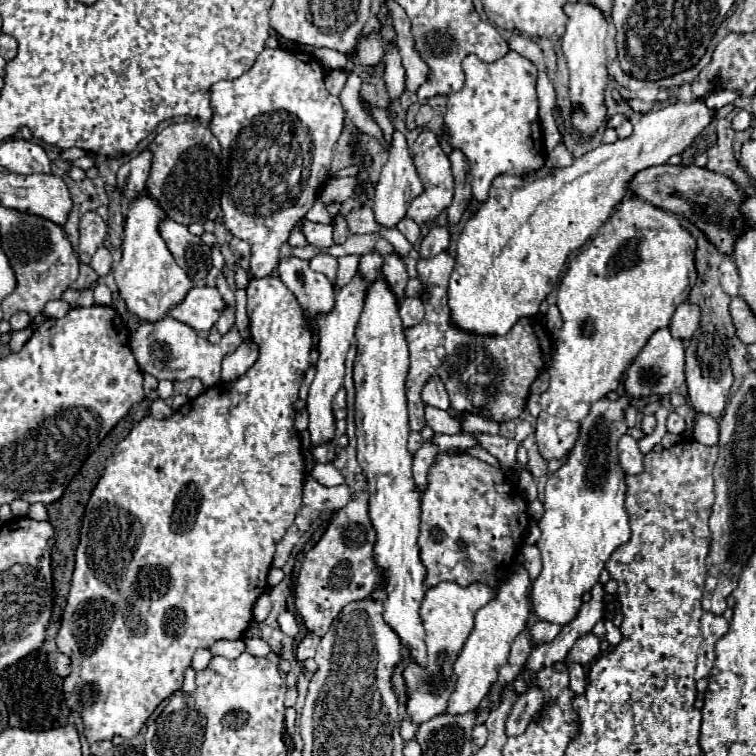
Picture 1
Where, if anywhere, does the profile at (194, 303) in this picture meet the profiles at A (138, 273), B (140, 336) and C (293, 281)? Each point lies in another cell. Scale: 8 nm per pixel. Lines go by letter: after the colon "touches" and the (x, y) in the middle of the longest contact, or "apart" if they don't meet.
A: touches (179, 302)
B: touches (183, 322)
C: apart

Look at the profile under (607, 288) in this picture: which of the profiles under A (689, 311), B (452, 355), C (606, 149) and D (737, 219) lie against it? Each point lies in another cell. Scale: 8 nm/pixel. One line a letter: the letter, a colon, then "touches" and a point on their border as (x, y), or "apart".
A: touches (673, 312)
B: touches (550, 352)
C: touches (604, 223)
D: touches (654, 205)

